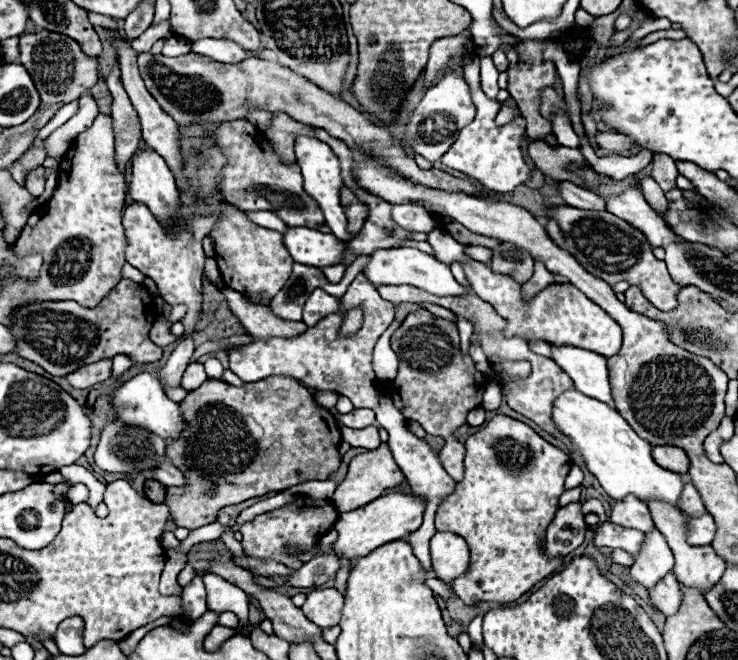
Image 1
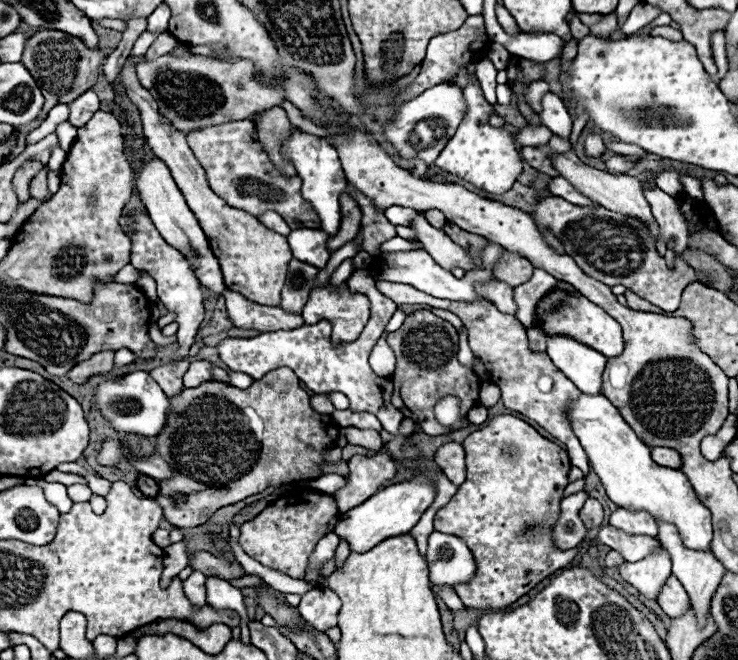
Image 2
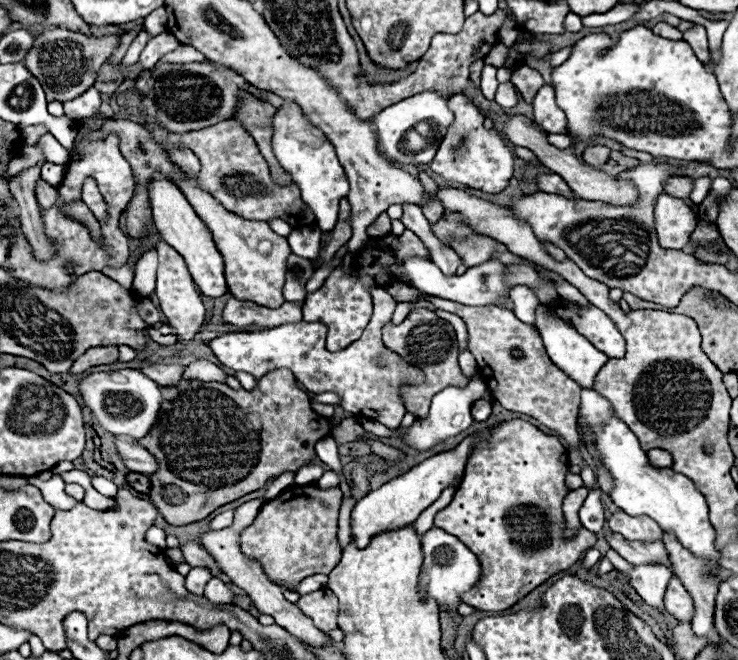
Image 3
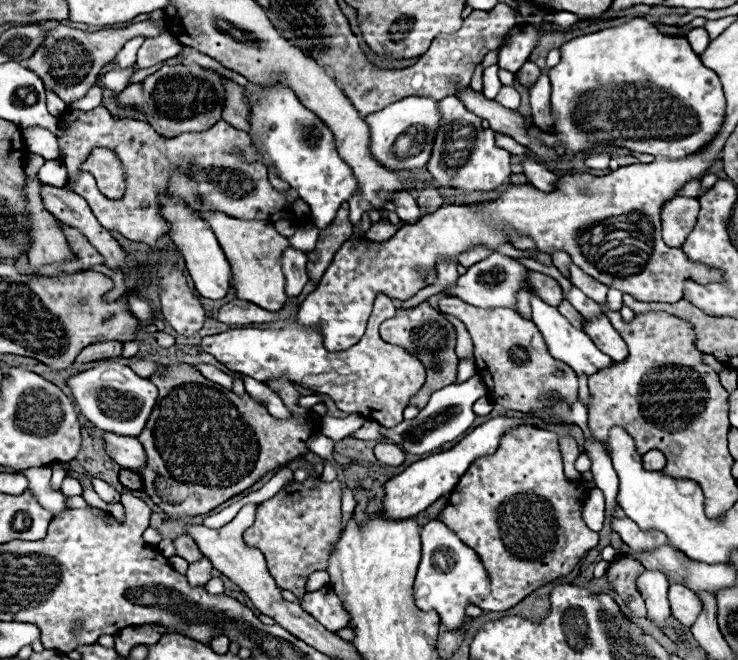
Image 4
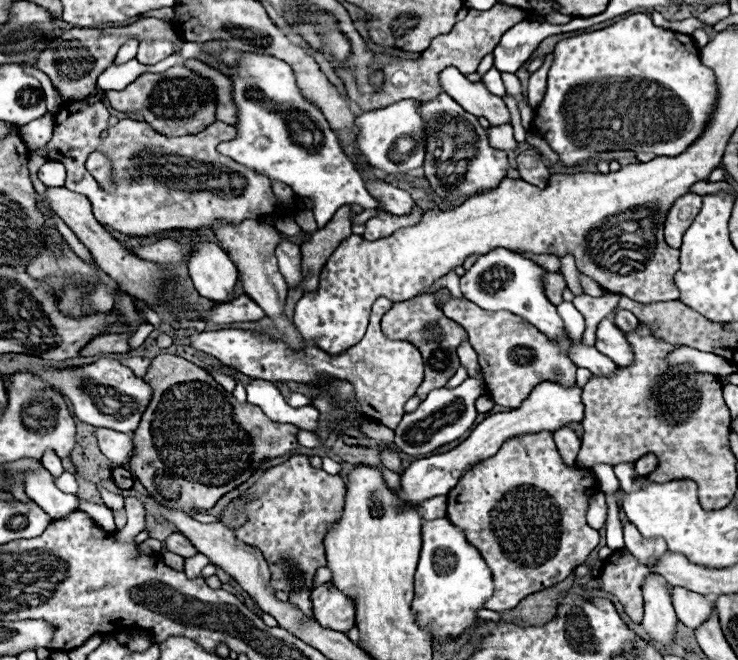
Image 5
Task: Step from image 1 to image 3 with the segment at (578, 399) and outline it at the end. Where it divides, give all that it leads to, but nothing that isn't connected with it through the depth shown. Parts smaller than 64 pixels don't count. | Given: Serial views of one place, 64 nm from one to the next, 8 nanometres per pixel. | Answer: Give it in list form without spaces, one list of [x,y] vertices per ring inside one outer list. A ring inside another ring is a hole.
[[[582,390],[582,402],[578,411],[578,427],[581,441],[586,444],[585,434],[591,431],[593,442],[602,454],[604,466],[616,480],[616,488],[612,492],[612,502],[622,508],[630,516],[648,516],[664,532],[670,532],[678,538],[678,542],[690,550],[694,556],[704,560],[720,560],[720,550],[716,548],[716,530],[708,520],[708,506],[702,502],[700,492],[696,492],[694,482],[686,476],[672,472],[670,468],[652,468],[648,464],[646,452],[640,448],[636,436],[628,430],[628,426],[612,416],[610,404],[596,396],[594,390]]]

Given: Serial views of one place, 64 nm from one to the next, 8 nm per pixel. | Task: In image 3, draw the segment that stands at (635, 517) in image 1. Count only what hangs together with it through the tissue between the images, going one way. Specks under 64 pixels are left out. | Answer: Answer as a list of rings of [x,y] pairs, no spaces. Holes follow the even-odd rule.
[[[624,512],[620,514],[612,514],[610,518],[610,528],[612,532],[618,532],[622,536],[626,536],[626,540],[638,540],[638,542],[656,542],[664,538],[662,528],[658,528],[658,524],[654,524],[654,520],[646,520],[642,516],[642,520],[626,516]]]

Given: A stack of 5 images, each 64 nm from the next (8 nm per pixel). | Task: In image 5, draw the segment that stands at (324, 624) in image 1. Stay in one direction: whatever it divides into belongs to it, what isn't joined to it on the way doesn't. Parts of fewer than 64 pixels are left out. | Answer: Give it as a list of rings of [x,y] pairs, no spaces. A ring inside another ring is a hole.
[[[332,580],[314,588],[312,608],[322,628],[348,632],[354,626],[356,604],[342,590],[338,590]]]

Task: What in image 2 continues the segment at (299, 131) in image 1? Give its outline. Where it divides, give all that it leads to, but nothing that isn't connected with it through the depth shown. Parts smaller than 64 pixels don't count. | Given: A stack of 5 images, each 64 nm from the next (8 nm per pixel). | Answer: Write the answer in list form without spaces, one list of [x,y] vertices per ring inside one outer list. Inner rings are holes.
[[[276,106],[276,108],[268,108],[264,112],[256,112],[254,116],[250,116],[250,120],[254,122],[258,142],[268,152],[268,158],[272,160],[274,168],[280,170],[286,178],[292,178],[296,174],[292,164],[282,160],[282,156],[278,152],[278,148],[282,146],[282,140],[286,140],[286,136],[290,136],[290,132],[292,132],[292,124],[288,122],[286,112]]]

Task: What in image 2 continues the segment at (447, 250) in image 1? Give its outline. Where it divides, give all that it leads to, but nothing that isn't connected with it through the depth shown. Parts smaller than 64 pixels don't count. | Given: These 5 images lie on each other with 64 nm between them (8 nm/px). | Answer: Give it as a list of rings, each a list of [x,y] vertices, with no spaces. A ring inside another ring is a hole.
[[[416,212],[414,222],[410,224],[410,228],[416,232],[418,240],[424,244],[424,250],[436,260],[436,264],[442,264],[444,270],[452,270],[452,268],[464,268],[466,272],[470,272],[470,268],[476,268],[470,260],[470,256],[456,246],[446,234],[444,230],[438,230],[434,226],[428,224],[428,220],[424,218],[422,212]],[[494,280],[494,282],[488,284],[488,286],[480,286],[478,292],[482,292],[482,296],[486,296],[486,300],[490,300],[500,312],[516,314],[514,288],[508,286],[506,282],[498,282],[498,280]],[[550,290],[536,308],[536,324],[544,330],[544,332],[566,332],[566,336],[574,336],[576,340],[582,340],[582,344],[596,348],[598,352],[602,352],[606,358],[614,358],[618,354],[624,352],[624,340],[622,340],[622,332],[620,332],[620,324],[610,318],[602,308],[598,308],[596,304],[590,304],[590,300],[586,300],[584,296],[570,296],[566,292],[556,292]]]

